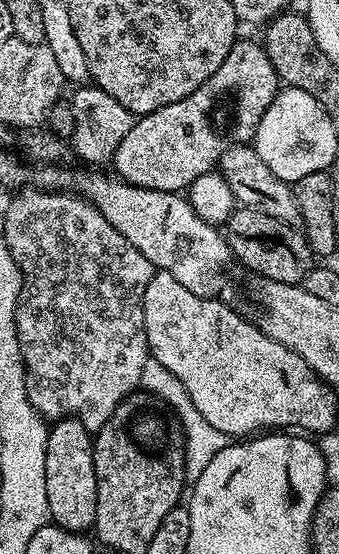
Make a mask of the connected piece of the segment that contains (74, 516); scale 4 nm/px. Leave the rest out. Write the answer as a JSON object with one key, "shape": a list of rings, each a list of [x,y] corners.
{"shape":[[[75,418],[58,420],[49,428],[45,477],[47,506],[52,523],[69,532],[88,533],[97,523],[97,479],[93,461],[94,437]]]}

